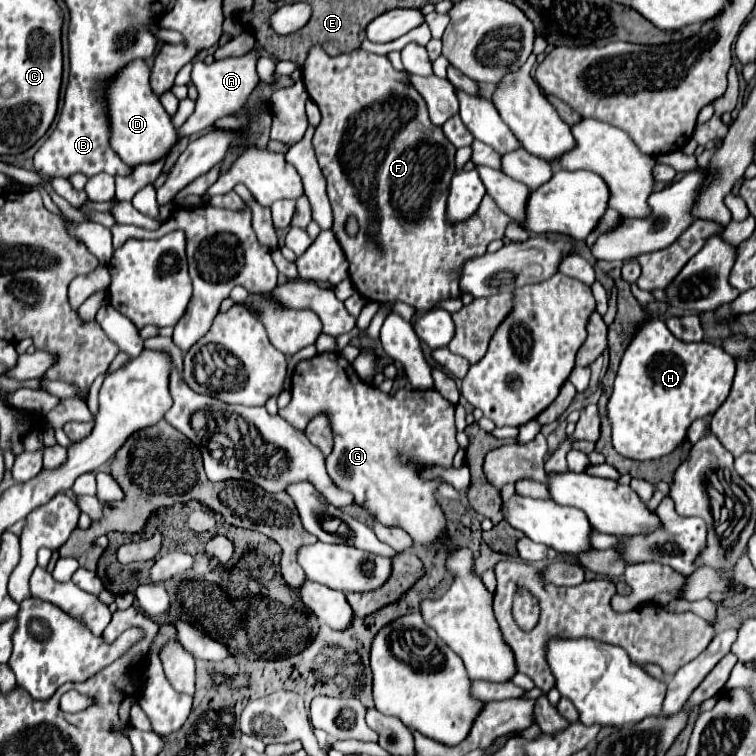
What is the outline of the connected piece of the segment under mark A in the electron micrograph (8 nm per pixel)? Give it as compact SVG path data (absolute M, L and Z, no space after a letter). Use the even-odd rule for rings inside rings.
M250 51L244 57L228 57L228 59L222 59L222 61L214 61L210 65L206 65L204 61L194 61L192 83L198 87L196 111L180 127L180 137L200 133L202 129L212 127L216 119L220 119L224 115L234 115L246 105L250 93L258 85L256 59L258 59L258 51Z

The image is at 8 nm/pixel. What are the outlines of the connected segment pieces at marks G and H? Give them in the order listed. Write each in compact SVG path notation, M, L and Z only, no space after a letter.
M318 353L316 357L302 361L292 373L292 401L278 413L296 429L306 429L306 423L316 415L326 411L332 421L334 431L334 451L326 457L326 471L334 485L342 491L354 495L354 503L376 517L378 523L386 527L402 527L416 543L424 549L442 551L448 541L446 517L438 503L436 489L444 483L440 479L420 477L426 467L450 467L458 451L456 425L454 425L454 405L446 401L438 391L420 391L401 388L394 397L376 391L366 385L352 369L352 365L338 353Z
M648 317L622 357L606 407L614 449L636 461L670 455L684 443L692 421L710 417L728 399L734 373L736 363L720 345L686 343L668 331L664 319Z

